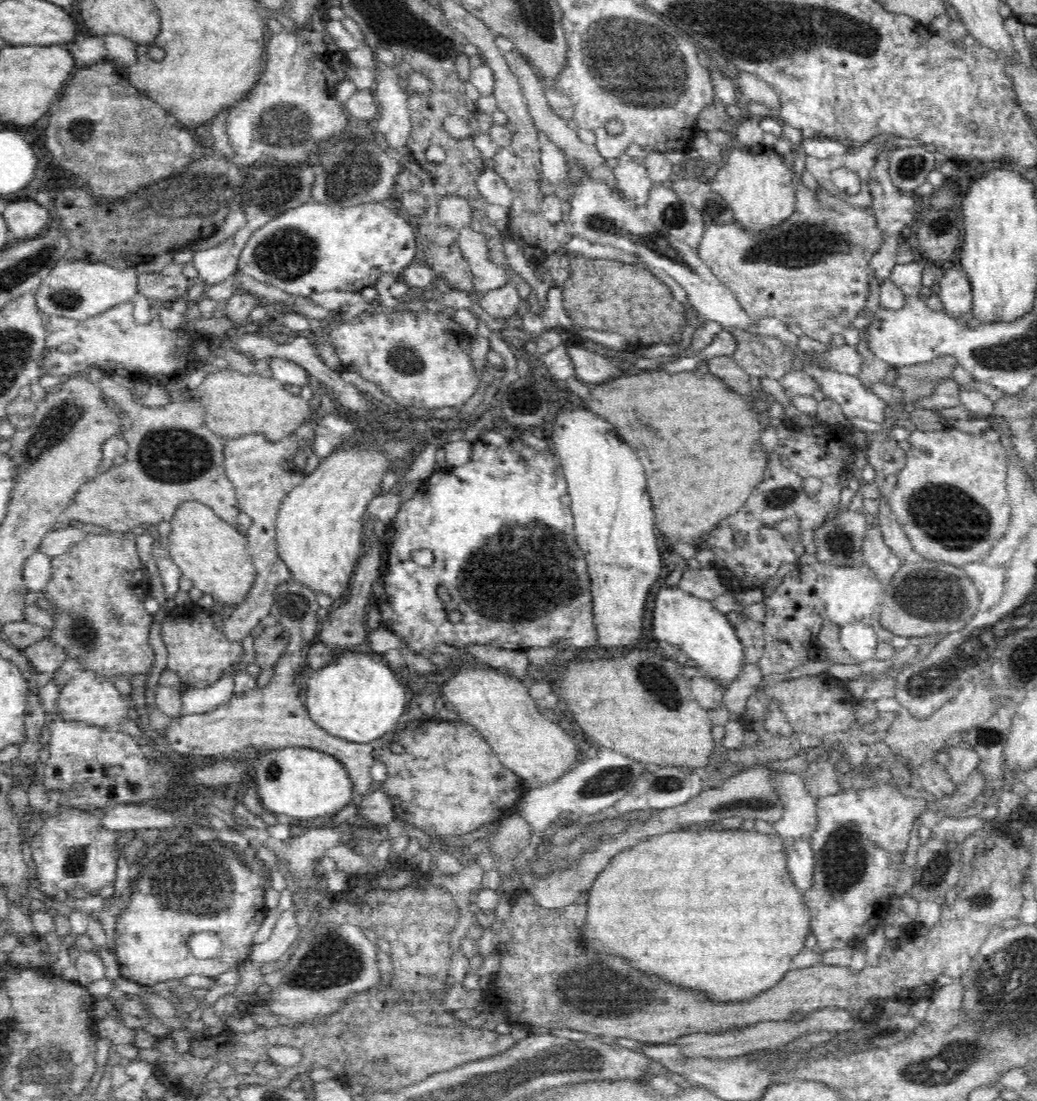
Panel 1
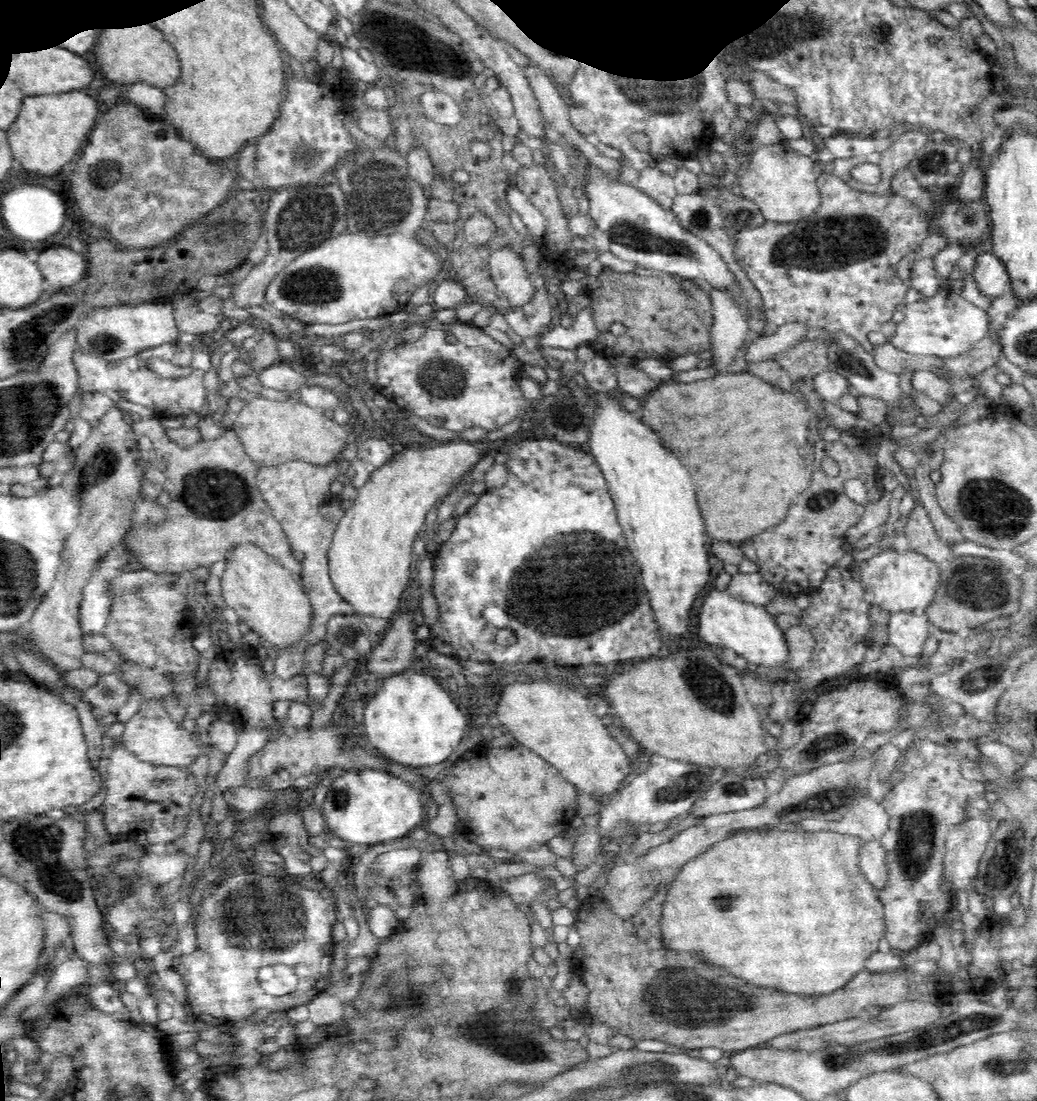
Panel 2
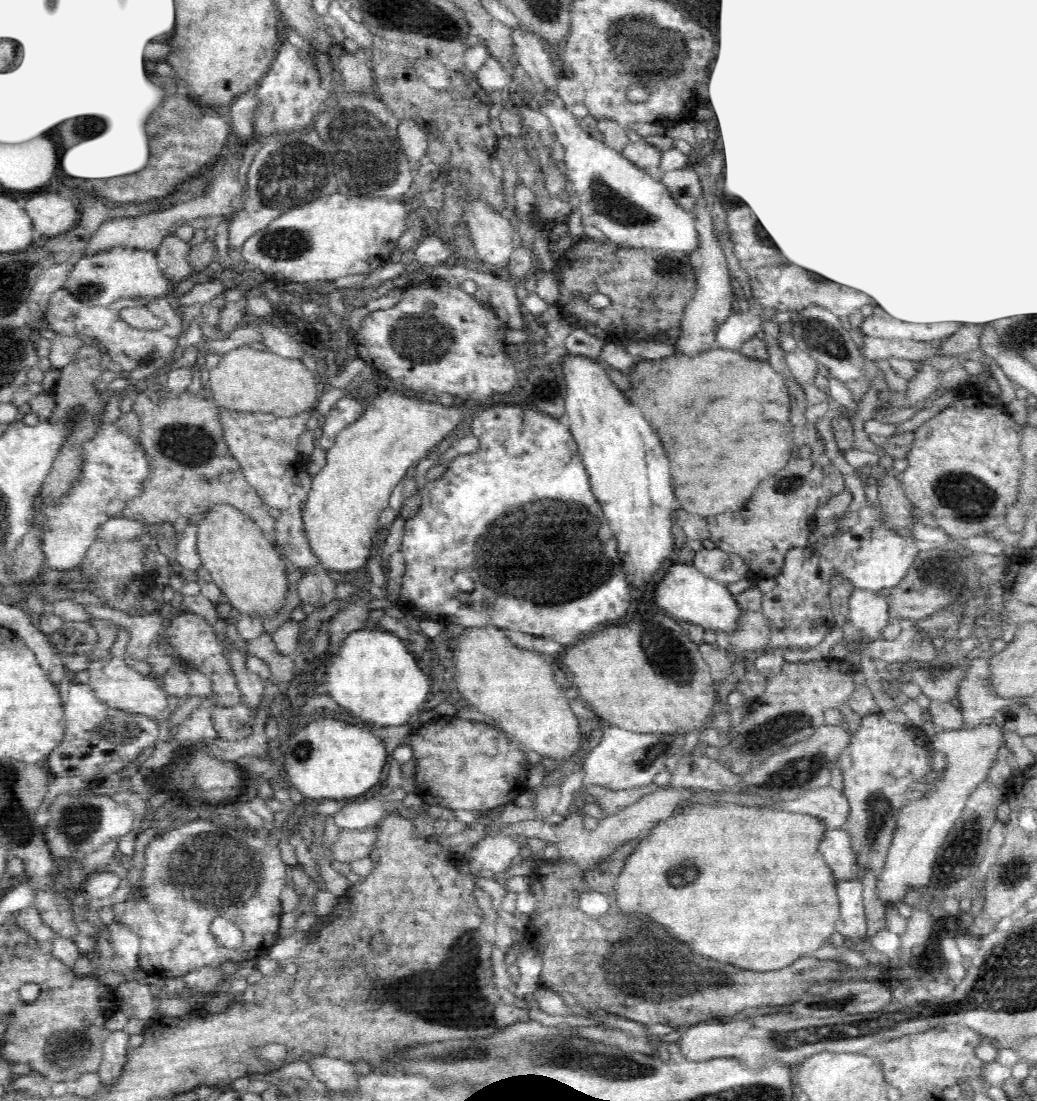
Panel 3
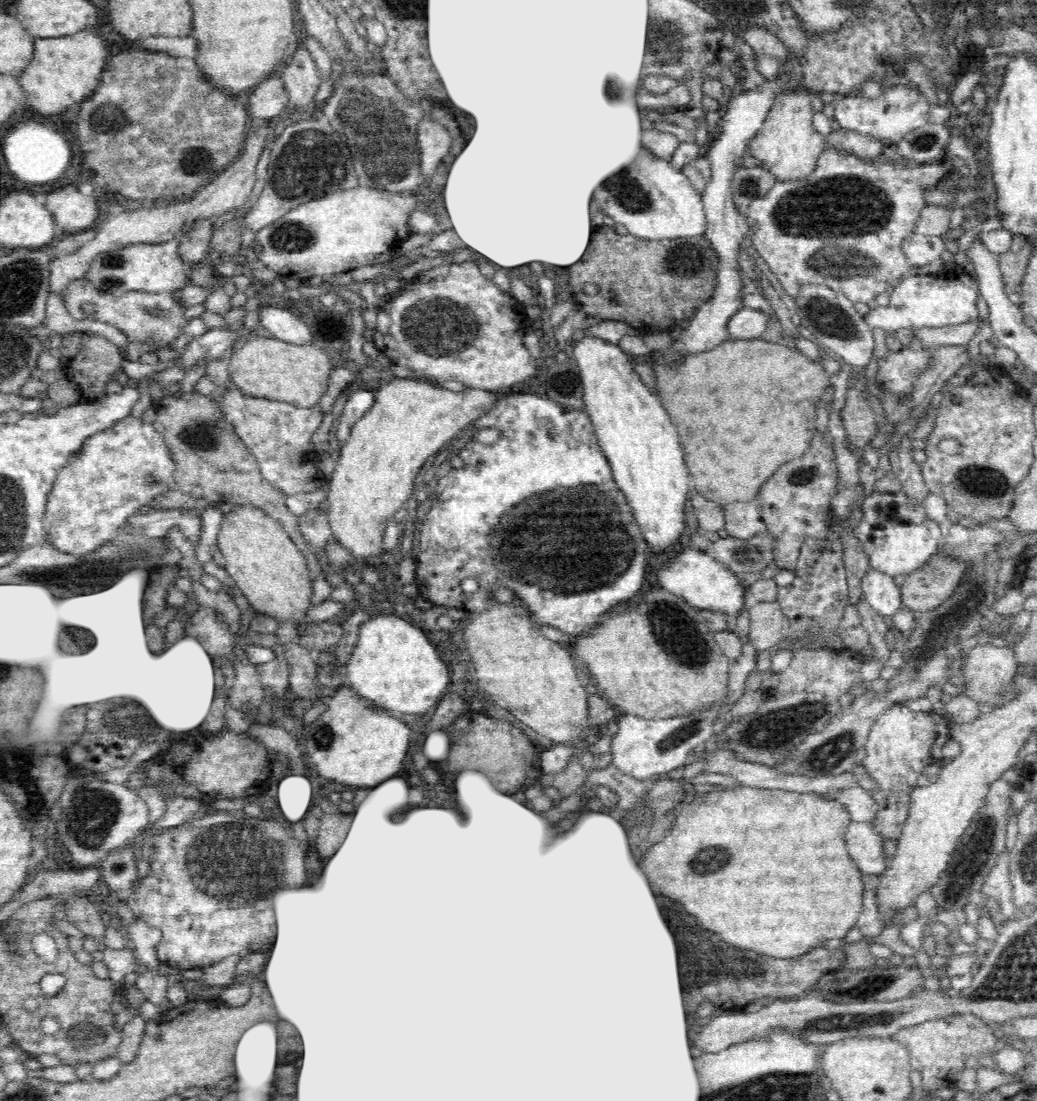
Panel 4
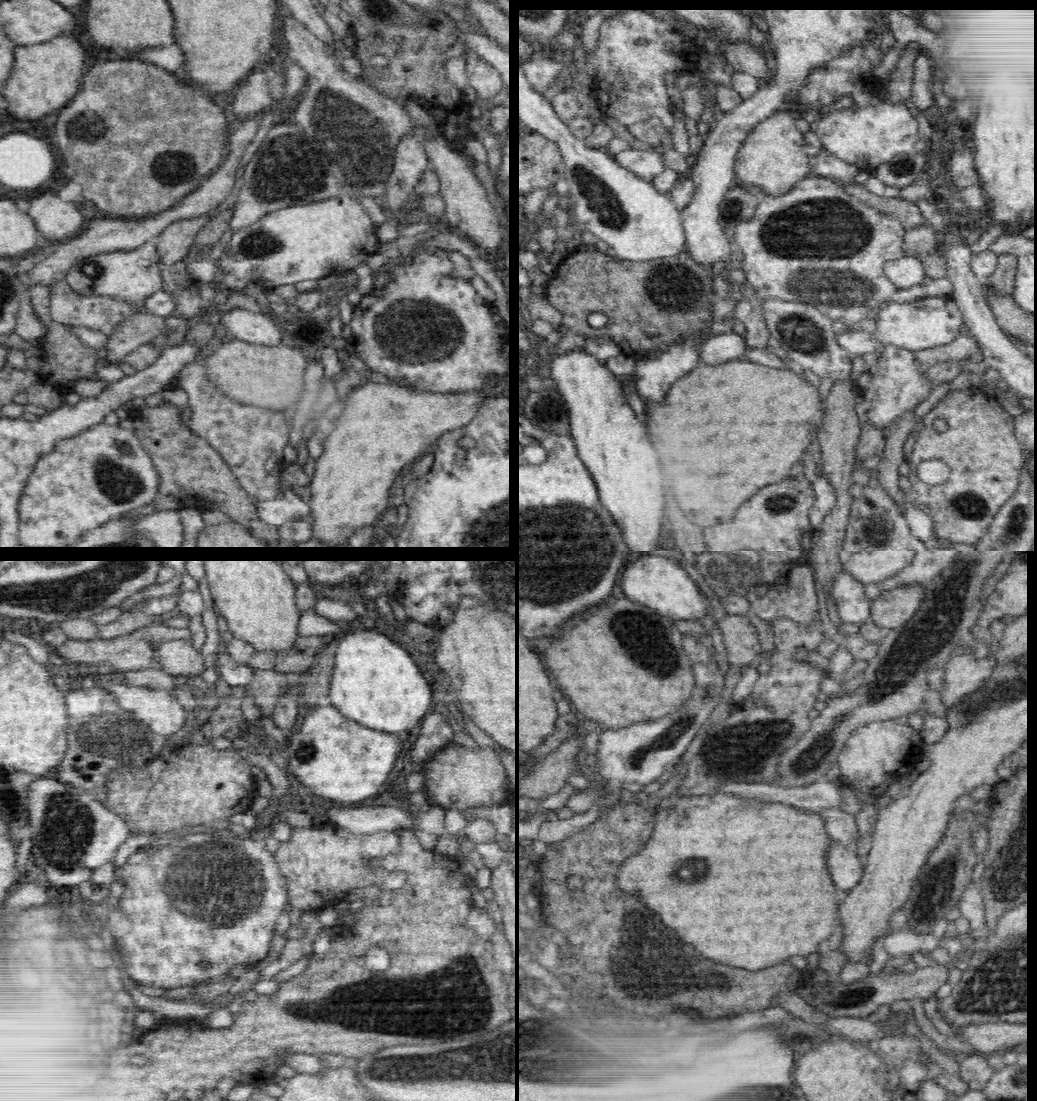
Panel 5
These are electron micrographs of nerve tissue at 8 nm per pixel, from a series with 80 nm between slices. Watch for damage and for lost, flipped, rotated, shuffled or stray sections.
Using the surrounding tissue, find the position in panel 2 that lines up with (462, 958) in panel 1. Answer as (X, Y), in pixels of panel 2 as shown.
(535, 975)

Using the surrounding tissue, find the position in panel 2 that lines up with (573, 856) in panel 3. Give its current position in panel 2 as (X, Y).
(621, 886)

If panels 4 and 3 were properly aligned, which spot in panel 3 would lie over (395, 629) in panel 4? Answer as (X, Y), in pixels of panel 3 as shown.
(378, 639)

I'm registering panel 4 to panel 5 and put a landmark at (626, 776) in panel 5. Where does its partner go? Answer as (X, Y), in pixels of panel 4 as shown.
(655, 765)

